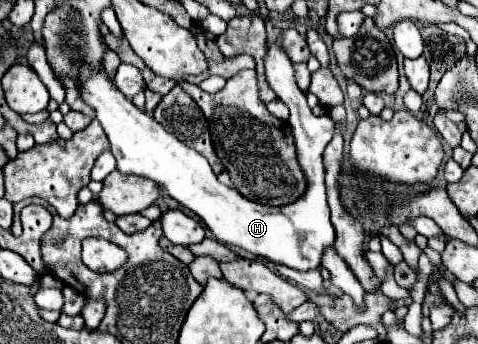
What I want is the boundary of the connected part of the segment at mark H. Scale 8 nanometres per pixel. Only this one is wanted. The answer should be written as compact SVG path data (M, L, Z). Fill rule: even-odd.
M278 42L268 46L268 54L266 54L266 80L270 84L270 88L276 92L276 96L290 108L290 126L292 126L292 136L294 136L294 146L296 146L296 154L298 154L298 162L300 168L306 176L306 190L304 194L286 204L286 206L264 206L264 204L256 204L246 200L242 194L238 194L238 190L228 188L224 184L220 184L216 180L216 174L212 172L210 164L206 162L206 158L202 154L198 154L196 150L188 148L186 144L182 144L174 134L166 132L152 116L148 116L144 110L136 108L114 84L114 80L108 76L108 72L104 68L94 68L92 64L82 64L76 76L78 82L78 92L84 104L88 104L94 114L96 120L102 124L108 140L110 140L110 150L118 162L118 170L122 174L134 174L134 176L142 176L148 178L152 182L156 182L168 196L172 196L176 202L180 202L184 208L192 210L206 226L208 230L214 234L214 238L226 246L236 246L246 250L248 254L262 258L266 262L274 262L274 264L282 264L300 272L306 270L316 270L322 262L322 254L328 246L334 244L334 228L330 222L330 210L326 204L326 190L324 190L324 162L322 162L322 154L326 144L332 140L334 134L334 120L330 116L314 116L310 112L310 106L306 104L306 96L304 92L298 90L296 82L294 82L294 70L292 70L292 62L290 58L286 58L284 50L278 46Z

